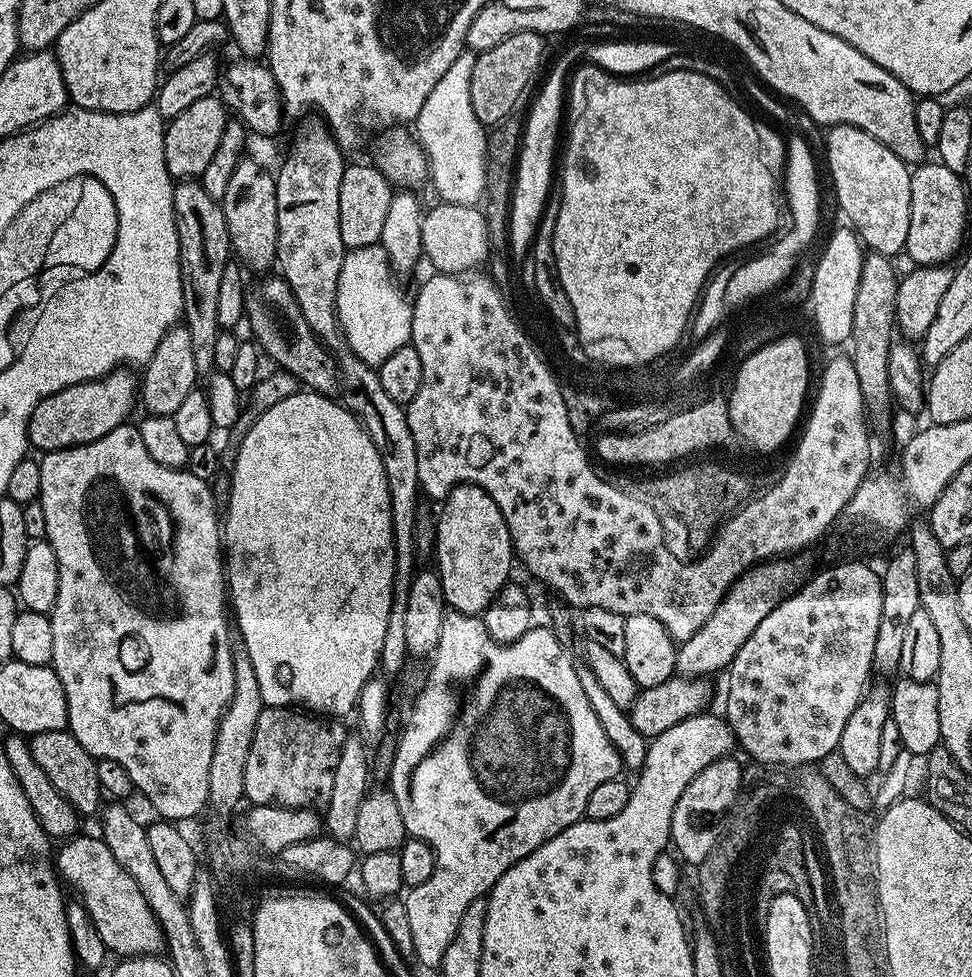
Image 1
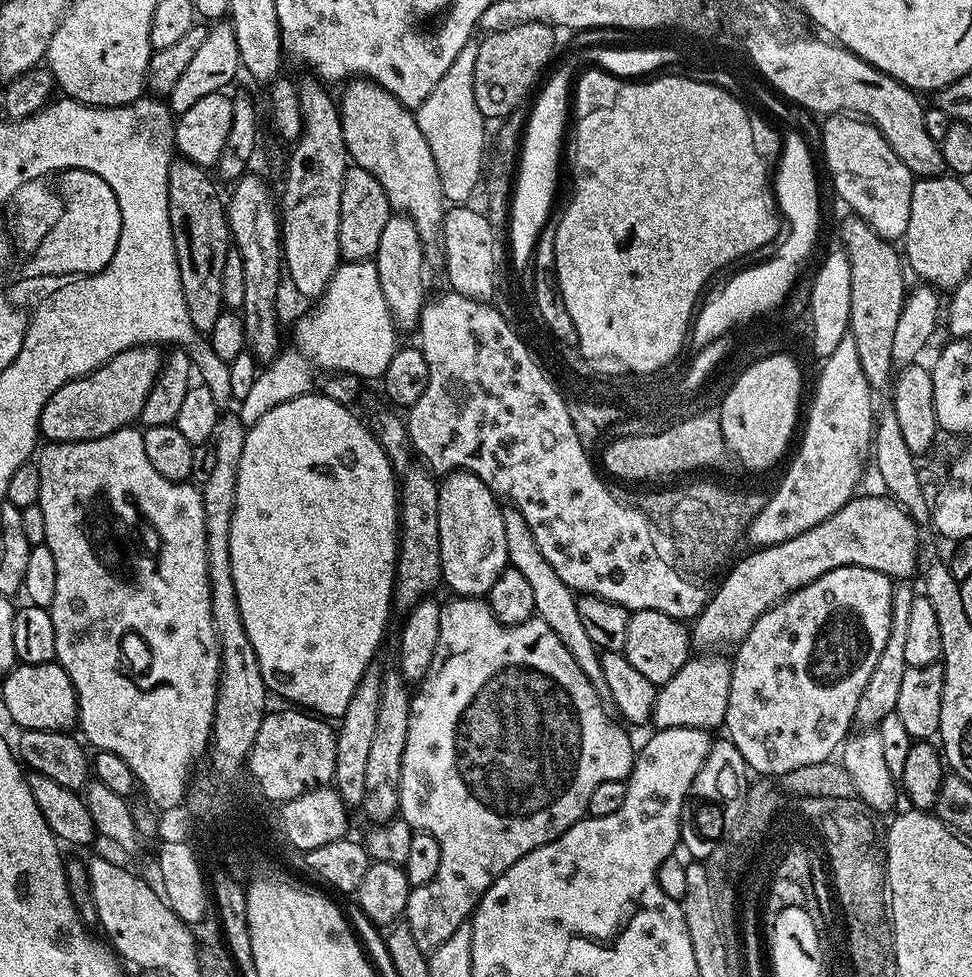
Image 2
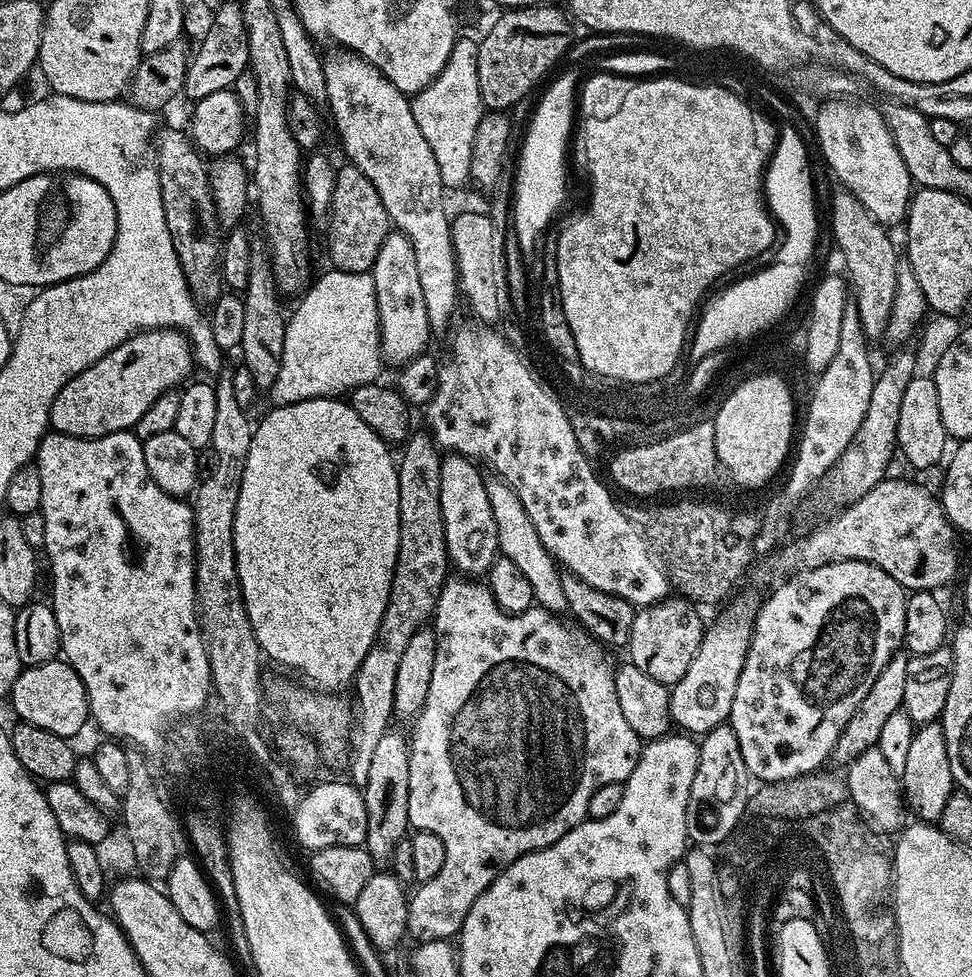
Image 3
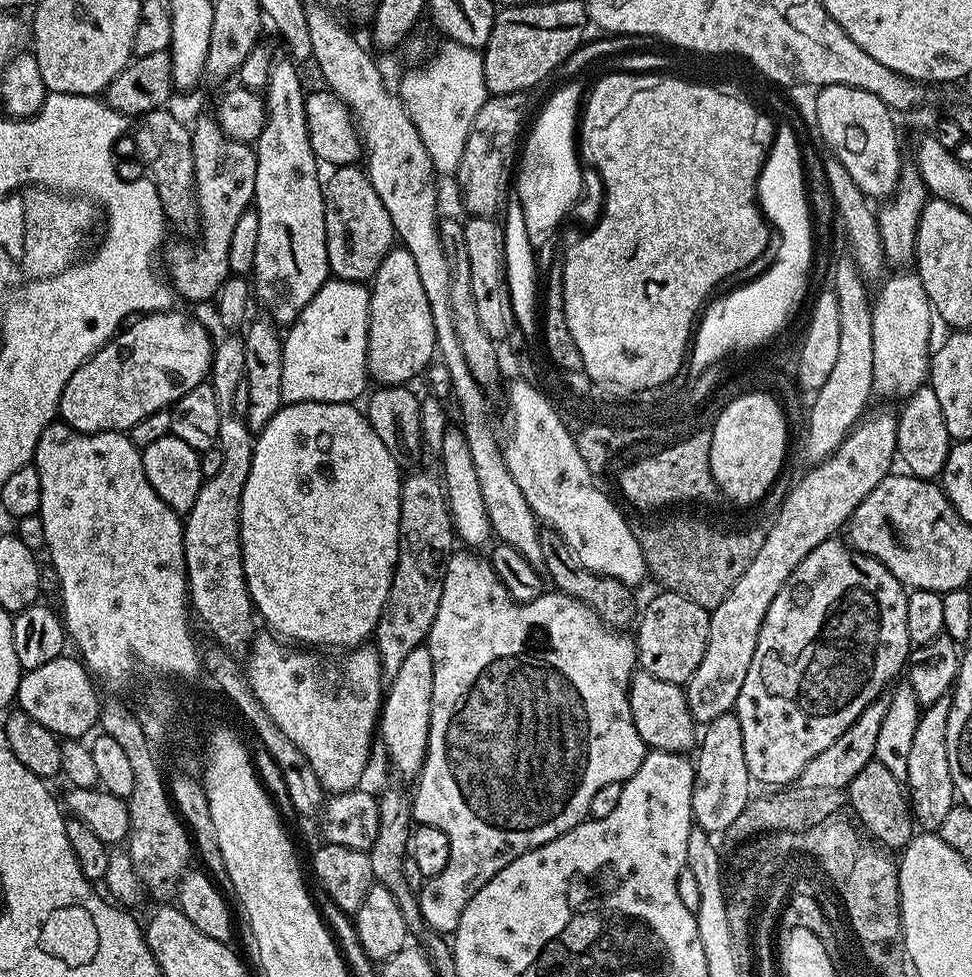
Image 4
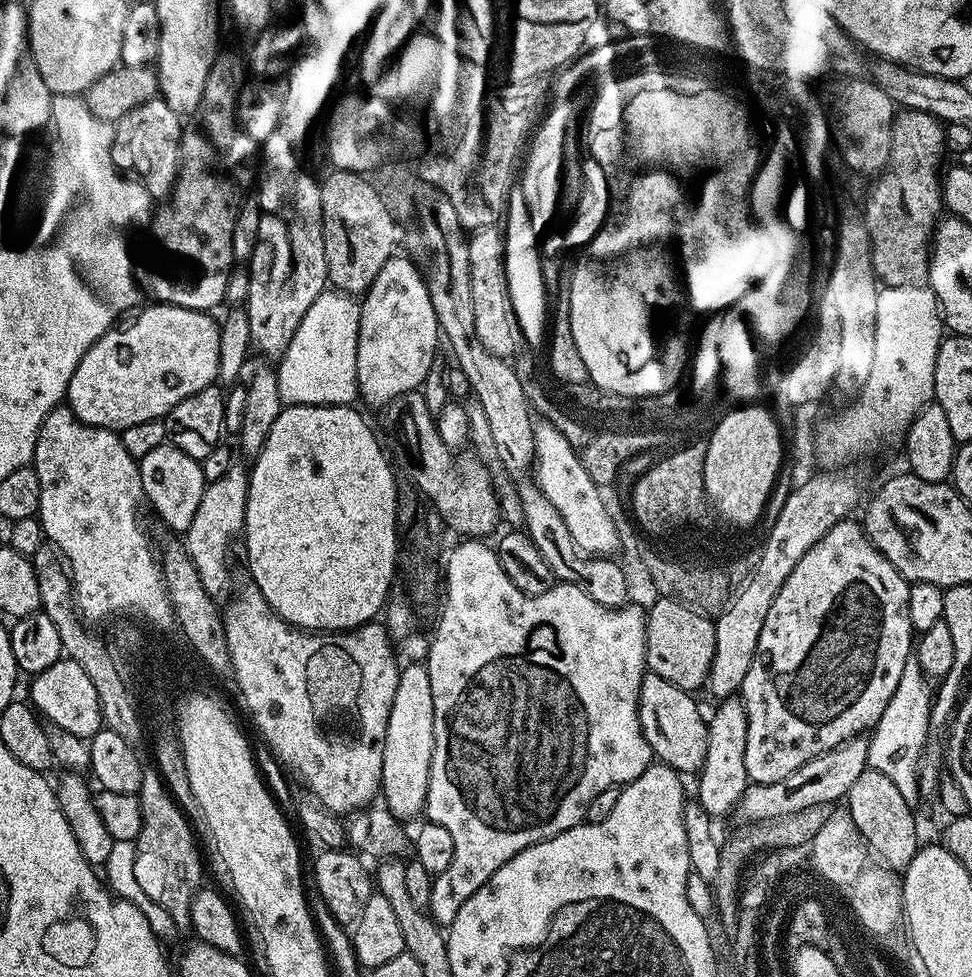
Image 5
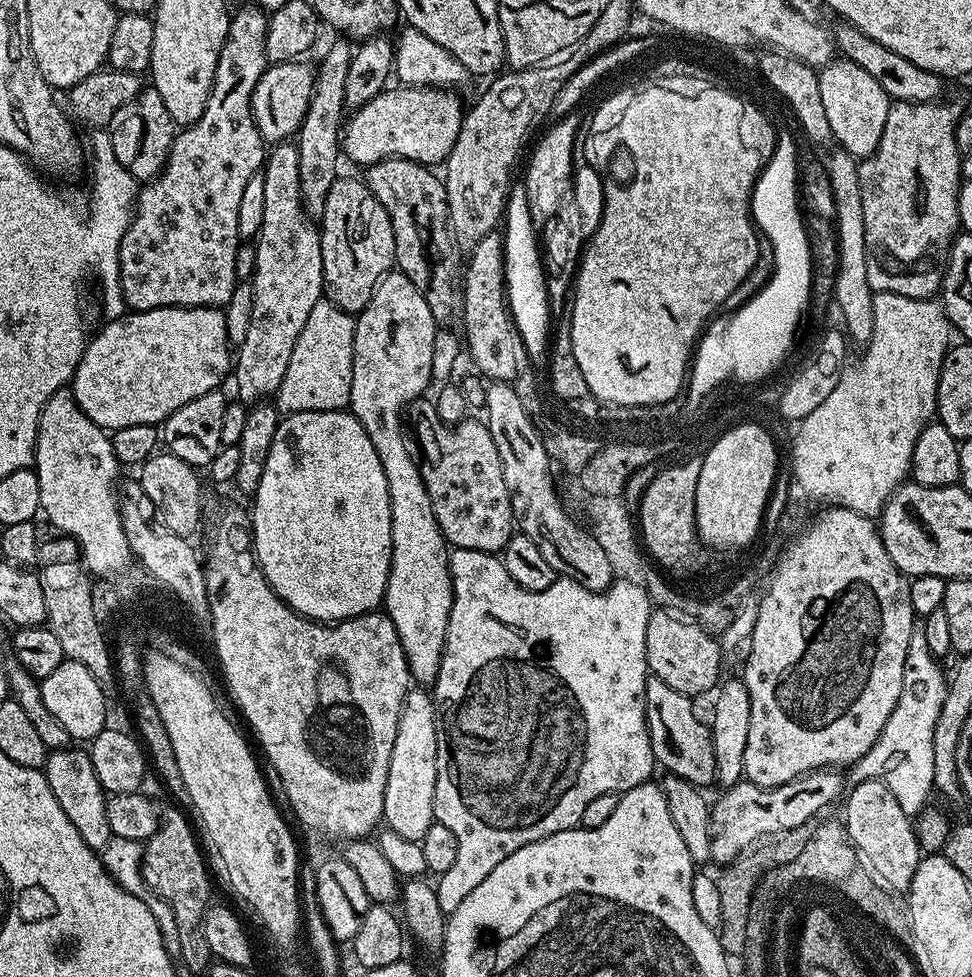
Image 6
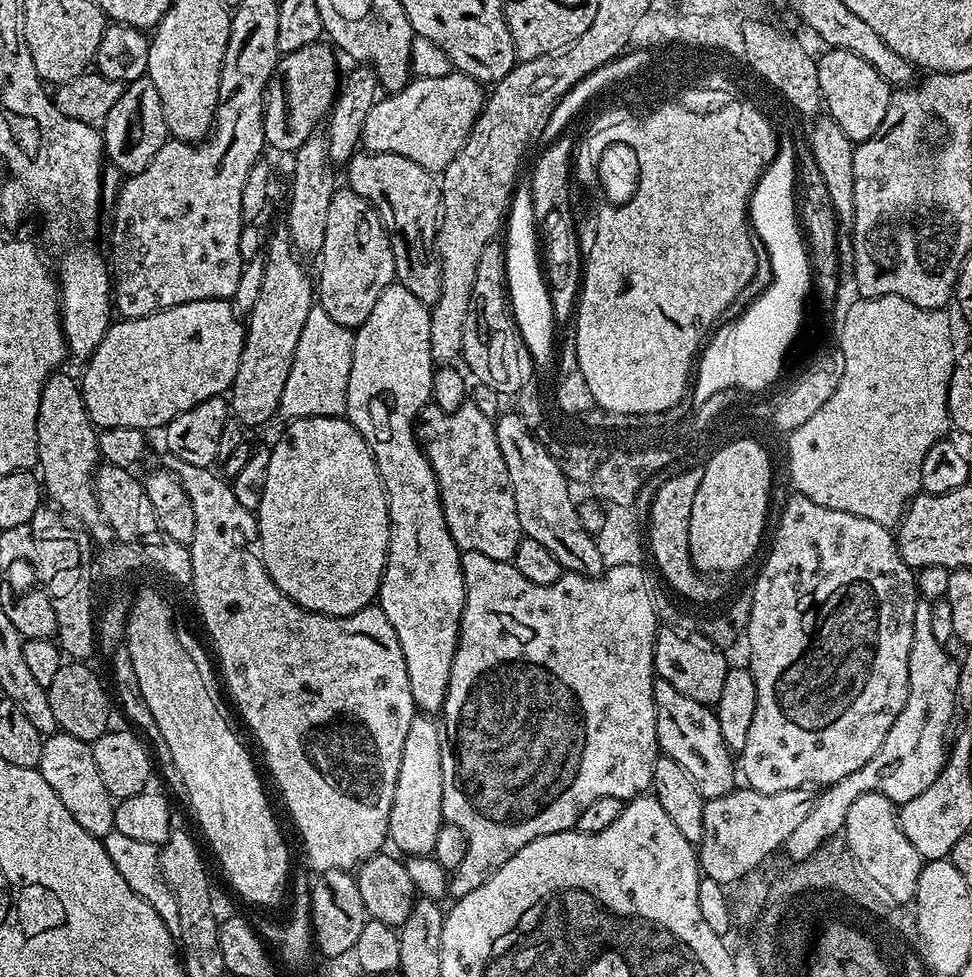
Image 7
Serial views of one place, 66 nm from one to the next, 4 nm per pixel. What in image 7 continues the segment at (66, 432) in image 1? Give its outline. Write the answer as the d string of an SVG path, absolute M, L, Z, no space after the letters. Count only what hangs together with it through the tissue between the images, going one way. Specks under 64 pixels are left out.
M192 300L188 304L163 308L161 312L155 312L137 320L117 319L102 338L98 350L94 350L94 354L88 357L83 365L85 368L84 380L82 376L82 391L89 418L92 419L92 423L96 425L97 429L109 428L110 426L134 426L145 430L163 429L173 418L196 407L198 402L206 402L215 396L224 396L231 389L234 378L238 374L238 362L242 358L245 331L245 321L238 315L236 308L226 300Z

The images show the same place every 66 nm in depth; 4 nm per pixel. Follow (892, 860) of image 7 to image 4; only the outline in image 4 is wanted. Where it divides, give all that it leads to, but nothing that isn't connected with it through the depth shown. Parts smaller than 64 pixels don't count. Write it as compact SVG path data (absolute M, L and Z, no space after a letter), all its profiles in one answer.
M872 760L862 766L858 778L848 783L846 800L850 808L852 804L851 811L864 831L885 849L903 850L912 841L914 819L905 785L898 778L894 778L894 774L890 774L890 770L886 770L886 766L882 766L879 760Z

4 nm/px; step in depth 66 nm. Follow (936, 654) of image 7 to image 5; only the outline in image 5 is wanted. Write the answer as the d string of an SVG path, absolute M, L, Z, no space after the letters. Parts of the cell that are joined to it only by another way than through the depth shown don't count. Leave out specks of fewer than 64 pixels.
M910 658L902 670L902 678L898 678L898 690L894 690L894 698L886 702L886 710L882 710L882 718L878 718L875 728L871 729L868 740L868 768L878 770L898 786L902 798L910 802L921 799L919 792L919 759L922 758L924 748L930 743L930 714L934 697L934 688L924 671L920 669L919 659Z

